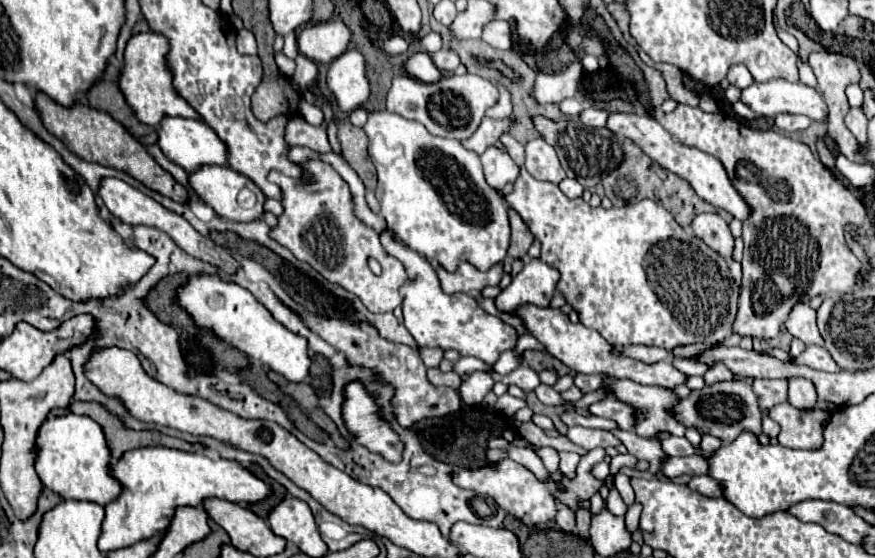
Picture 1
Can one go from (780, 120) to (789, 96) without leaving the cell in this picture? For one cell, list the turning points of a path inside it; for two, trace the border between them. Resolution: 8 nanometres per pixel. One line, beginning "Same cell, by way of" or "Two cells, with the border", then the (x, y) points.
Two cells, with the border (774, 119), (775, 117), (777, 117), (777, 115), (790, 113), (791, 115), (806, 115), (807, 117), (810, 117), (813, 121)

